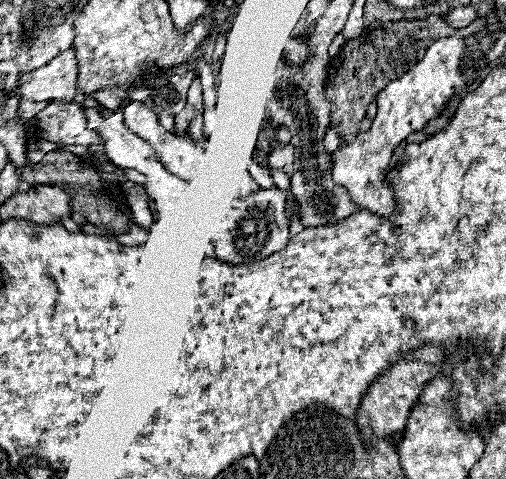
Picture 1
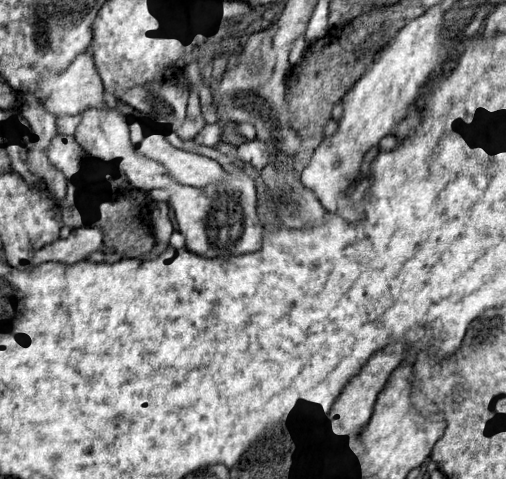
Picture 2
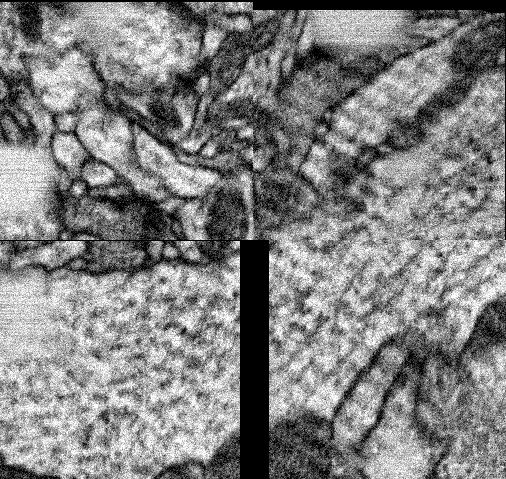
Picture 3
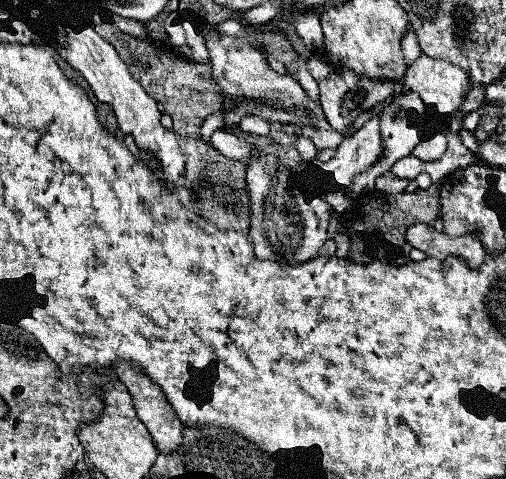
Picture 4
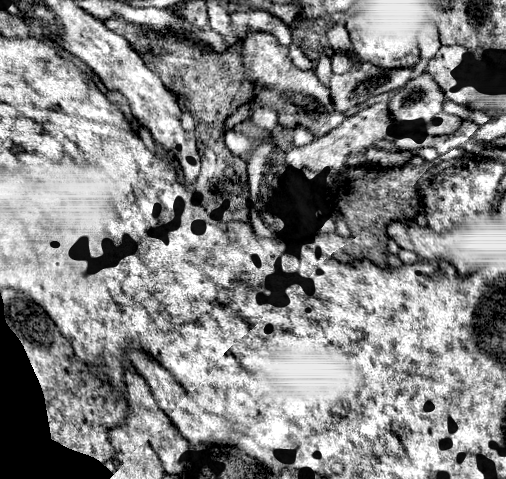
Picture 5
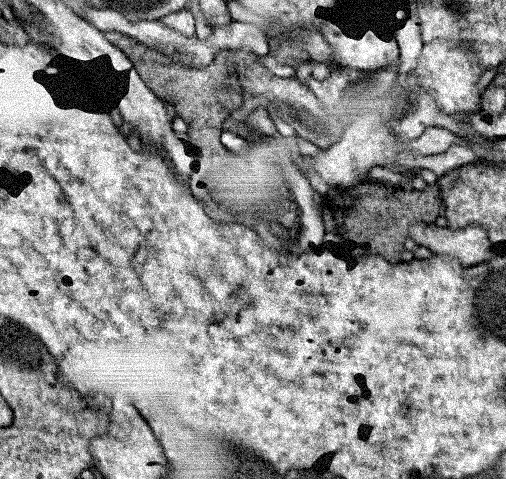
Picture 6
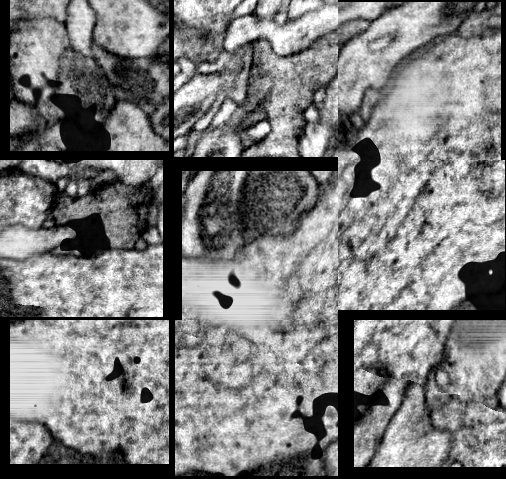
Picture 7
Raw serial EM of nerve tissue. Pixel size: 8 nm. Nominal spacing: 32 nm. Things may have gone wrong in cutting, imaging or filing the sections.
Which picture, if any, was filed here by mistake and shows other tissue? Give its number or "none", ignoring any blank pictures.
none

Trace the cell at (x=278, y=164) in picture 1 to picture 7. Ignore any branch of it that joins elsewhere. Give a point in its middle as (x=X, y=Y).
(x=259, y=131)

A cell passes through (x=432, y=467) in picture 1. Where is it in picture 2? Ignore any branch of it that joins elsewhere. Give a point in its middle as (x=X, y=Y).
(x=398, y=440)

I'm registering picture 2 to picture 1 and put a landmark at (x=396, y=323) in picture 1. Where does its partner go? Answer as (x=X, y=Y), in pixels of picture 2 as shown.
(x=369, y=327)

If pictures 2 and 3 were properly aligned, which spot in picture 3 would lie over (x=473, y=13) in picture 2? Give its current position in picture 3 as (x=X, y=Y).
(x=485, y=47)

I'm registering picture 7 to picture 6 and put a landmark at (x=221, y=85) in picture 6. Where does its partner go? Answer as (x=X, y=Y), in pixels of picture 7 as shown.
(x=266, y=75)

